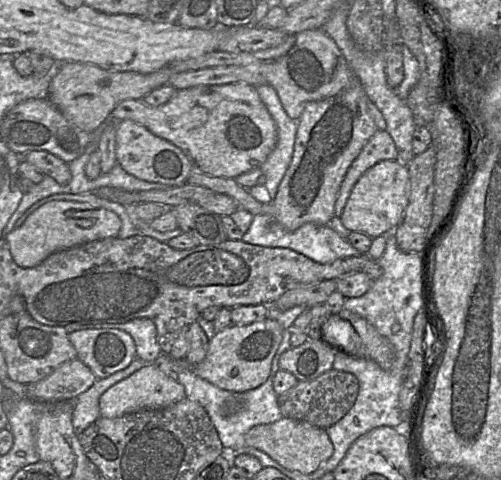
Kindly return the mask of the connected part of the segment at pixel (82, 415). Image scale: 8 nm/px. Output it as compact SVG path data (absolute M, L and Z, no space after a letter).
M135 358L131 364L113 375L98 379L87 391L75 399L75 408L72 414L72 426L78 436L97 418L100 417L99 399L112 386L128 378L136 371L152 365Z

